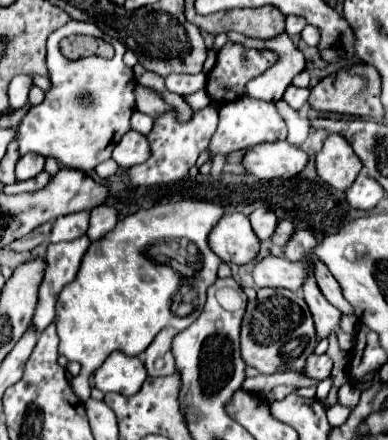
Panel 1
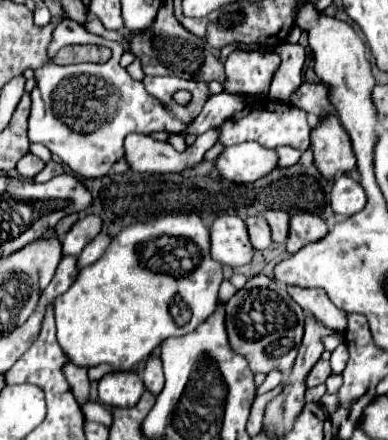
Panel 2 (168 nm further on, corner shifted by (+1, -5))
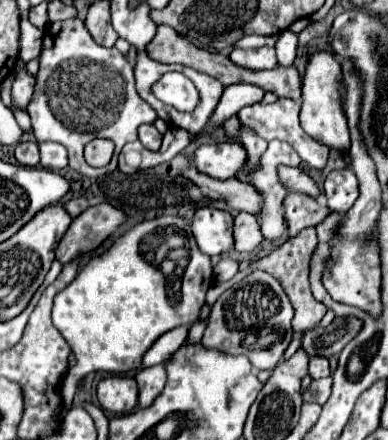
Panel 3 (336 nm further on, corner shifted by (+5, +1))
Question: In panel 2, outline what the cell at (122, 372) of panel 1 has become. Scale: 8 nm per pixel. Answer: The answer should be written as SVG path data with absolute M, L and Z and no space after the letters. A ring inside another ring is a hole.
M111 373L99 381L99 399L109 407L133 407L145 387L137 373Z

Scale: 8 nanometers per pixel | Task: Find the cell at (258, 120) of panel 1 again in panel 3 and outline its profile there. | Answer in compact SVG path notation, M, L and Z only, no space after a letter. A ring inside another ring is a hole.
M267 99L257 103L257 105L249 105L245 109L241 109L237 113L239 121L241 121L241 129L249 129L253 133L257 133L259 137L263 137L265 141L273 141L273 139L279 139L279 141L287 141L297 153L299 157L309 163L311 167L315 169L321 169L325 167L327 163L327 155L329 155L329 147L323 145L323 143L317 143L315 139L311 139L299 125L299 105L291 99L277 99L273 103L269 103Z

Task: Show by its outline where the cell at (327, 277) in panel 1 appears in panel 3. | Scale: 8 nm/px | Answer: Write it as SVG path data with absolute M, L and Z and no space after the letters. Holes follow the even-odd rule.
M309 227L309 229L301 231L301 235L297 235L295 239L287 239L281 247L277 247L277 249L271 251L267 257L255 261L255 263L249 267L249 271L263 269L263 271L271 273L271 275L281 283L281 287L285 289L285 293L287 293L287 297L291 299L291 305L293 305L293 309L295 309L293 331L297 331L297 333L315 327L315 325L323 319L323 315L327 313L325 305L321 305L321 303L313 297L313 293L311 293L311 289L309 289L309 253L313 253L315 245L317 245L317 233L315 233L315 229Z

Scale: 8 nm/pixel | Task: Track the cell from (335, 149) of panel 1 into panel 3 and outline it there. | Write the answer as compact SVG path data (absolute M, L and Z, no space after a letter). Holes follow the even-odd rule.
M325 51L313 53L307 63L307 71L303 77L303 105L301 105L301 127L309 133L315 141L329 145L329 149L345 151L349 149L349 127L347 119L341 111L341 65L339 61Z

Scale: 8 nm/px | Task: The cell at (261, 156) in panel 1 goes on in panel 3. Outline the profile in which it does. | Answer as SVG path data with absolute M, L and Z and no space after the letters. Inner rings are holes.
M209 143L195 149L195 167L201 173L207 173L215 179L235 177L237 171L245 165L247 151L241 143Z

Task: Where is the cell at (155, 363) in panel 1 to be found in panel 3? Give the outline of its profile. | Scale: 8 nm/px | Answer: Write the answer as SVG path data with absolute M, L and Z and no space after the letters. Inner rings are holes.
M155 365L149 369L139 369L135 373L135 379L139 383L139 407L149 407L153 399L163 391L165 387L165 367Z

